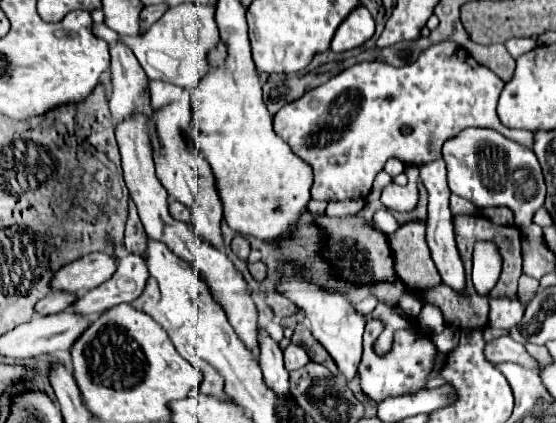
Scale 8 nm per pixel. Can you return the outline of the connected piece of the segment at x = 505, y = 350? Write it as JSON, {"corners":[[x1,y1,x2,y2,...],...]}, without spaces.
{"corners":[[499,336,491,342,485,344,485,358,493,364,499,366,501,362,517,362,523,368,529,370,539,370,539,364,525,352,523,344,511,340,509,336]]}

